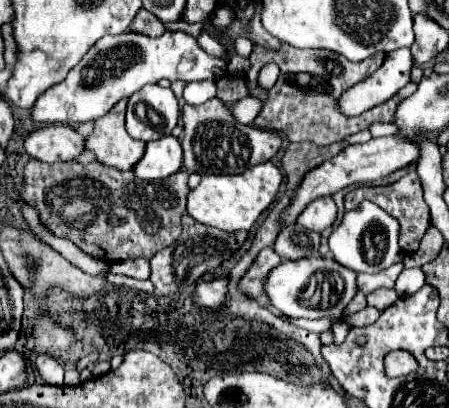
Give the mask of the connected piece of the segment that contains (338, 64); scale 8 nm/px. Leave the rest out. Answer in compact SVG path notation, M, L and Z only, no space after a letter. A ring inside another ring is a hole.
M284 43L280 49L264 49L264 47L256 45L250 55L250 63L252 65L250 65L244 81L246 81L248 93L262 101L262 109L260 109L258 117L254 119L254 125L262 127L262 129L278 131L278 133L286 135L290 141L312 141L316 145L330 145L330 143L340 141L346 135L368 129L368 125L374 121L390 123L392 115L396 111L396 103L400 103L400 99L406 99L408 95L412 95L416 91L416 83L410 81L404 89L400 89L386 103L380 103L358 117L346 117L340 113L340 105L338 105L342 93L348 91L352 85L368 79L374 71L378 71L380 65L384 63L384 55L372 55L360 63L350 63L344 55L336 55L332 51L296 49L288 43ZM270 61L278 63L280 77L270 91L262 91L256 85L256 77L258 77L260 67Z

